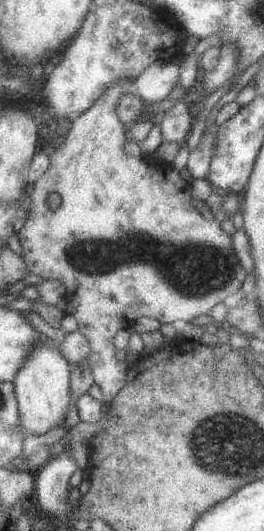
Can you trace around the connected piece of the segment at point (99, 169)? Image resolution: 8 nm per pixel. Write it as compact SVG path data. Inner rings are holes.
M121 77L121 79L113 81L113 83L108 83L107 89L99 95L99 99L96 99L85 111L71 119L71 127L67 129L65 137L61 139L61 143L55 147L53 155L50 156L47 169L37 181L28 187L29 211L27 211L27 217L25 217L21 229L17 232L21 246L20 257L23 259L25 269L29 273L33 273L35 277L39 277L39 279L59 281L65 287L67 300L71 302L69 315L77 323L76 330L89 343L90 354L87 355L86 362L94 385L101 391L103 405L115 397L115 394L123 387L123 384L131 374L131 369L127 367L127 363L125 361L117 361L115 358L112 339L118 329L131 327L137 317L152 317L160 324L179 325L189 323L191 319L199 315L207 315L217 303L221 303L225 297L240 289L241 283L243 283L243 279L246 276L243 267L237 263L235 253L231 249L231 236L227 235L225 231L221 231L221 225L213 219L214 213L211 212L205 202L191 197L190 183L179 177L178 172L171 163L167 163L164 159L152 160L149 155L142 159L142 157L133 157L123 152L124 129L115 113L115 105L121 99L121 95L125 95L128 86L129 79L125 79L125 77ZM49 193L57 193L59 195L60 203L55 211L51 211L47 207L46 199Z

